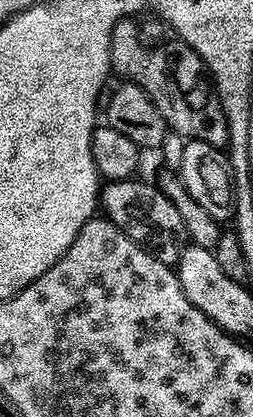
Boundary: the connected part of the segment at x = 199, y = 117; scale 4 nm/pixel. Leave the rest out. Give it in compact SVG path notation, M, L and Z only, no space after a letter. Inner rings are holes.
M122 19L114 26L110 64L113 72L127 82L138 84L156 103L167 126L182 139L203 141L225 150L232 130L222 106L221 96L216 95L209 70L200 54L188 44L166 45L163 49L149 49L142 42L137 20Z

